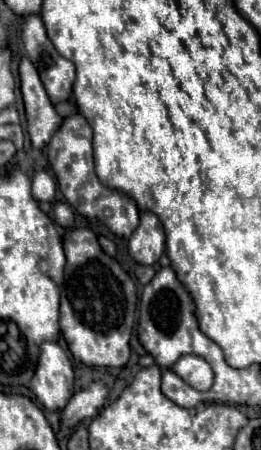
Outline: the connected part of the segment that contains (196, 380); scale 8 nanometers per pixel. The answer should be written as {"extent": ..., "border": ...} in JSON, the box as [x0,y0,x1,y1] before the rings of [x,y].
{"extent":[172,355,212,391],"border":[[[184,355],[176,361],[176,365],[172,367],[176,375],[180,375],[188,385],[206,391],[212,383],[212,367],[206,363],[206,359],[198,357],[198,355]]]}

